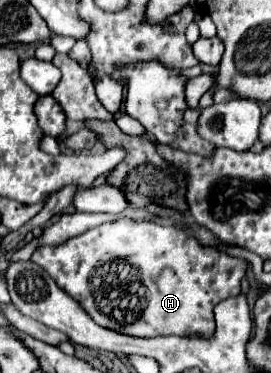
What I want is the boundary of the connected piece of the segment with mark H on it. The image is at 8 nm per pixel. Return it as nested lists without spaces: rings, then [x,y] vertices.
[[[118,219],[90,229],[78,237],[68,239],[58,247],[38,245],[32,253],[32,261],[44,267],[50,277],[74,297],[82,309],[102,327],[134,337],[158,337],[158,335],[202,335],[214,333],[212,309],[216,303],[240,295],[240,281],[246,273],[246,261],[224,255],[210,247],[202,247],[188,231],[174,225],[160,225],[154,221]]]

